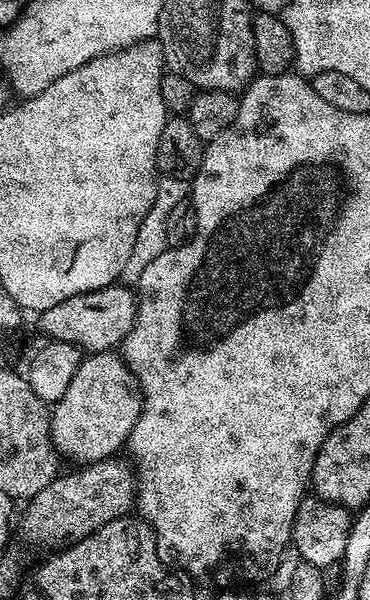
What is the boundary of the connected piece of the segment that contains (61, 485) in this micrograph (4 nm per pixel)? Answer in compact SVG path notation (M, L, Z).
M108 457L104 461L96 461L92 465L84 465L77 473L65 472L58 475L50 483L50 487L42 487L38 495L34 495L23 506L24 514L19 514L18 529L20 537L28 545L45 545L48 551L59 551L69 545L86 539L94 531L98 531L106 523L127 518L136 505L138 478L133 466L127 460L120 461L116 457Z

